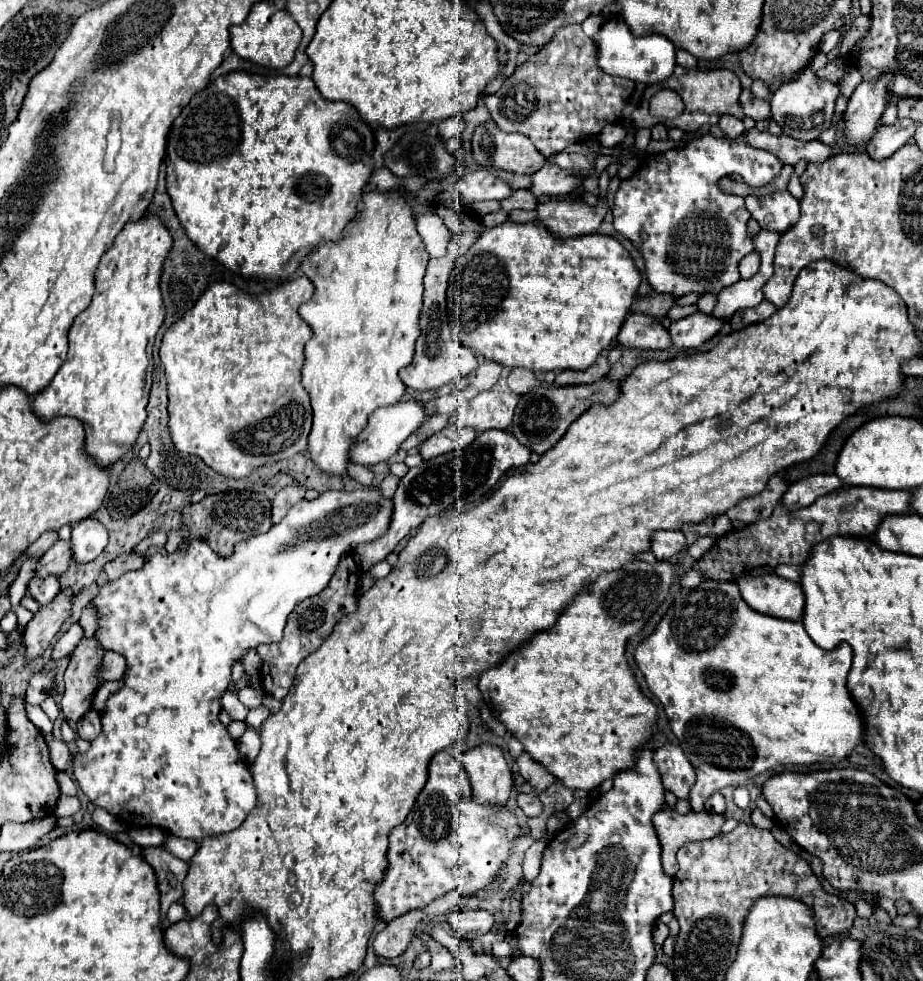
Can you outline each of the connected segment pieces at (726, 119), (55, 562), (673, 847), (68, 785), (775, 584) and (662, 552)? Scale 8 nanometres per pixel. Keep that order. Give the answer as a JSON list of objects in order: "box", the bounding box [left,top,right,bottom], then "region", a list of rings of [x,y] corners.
[{"box":[719,115,745,139],"region":[[[723,115],[723,117],[719,119],[719,127],[721,127],[721,129],[725,131],[725,135],[727,135],[727,137],[731,137],[731,139],[741,137],[741,135],[743,135],[743,131],[745,131],[743,121],[741,121],[741,119],[737,119],[737,117],[731,117],[731,115]]]},{"box":[35,541,71,579],"region":[[[57,541],[55,545],[51,545],[51,549],[37,563],[35,577],[39,577],[39,579],[49,577],[49,575],[59,577],[63,571],[67,571],[67,567],[71,563],[71,549],[67,543],[69,541]]]},{"box":[653,809,725,875],"region":[[[661,809],[653,815],[653,827],[657,839],[661,843],[661,861],[663,873],[675,875],[677,873],[677,859],[675,853],[681,845],[689,841],[705,841],[719,835],[721,825],[725,823],[723,815],[709,815],[705,811],[679,815],[671,809]]]},{"box":[57,771,77,795],"region":[[[59,771],[59,773],[57,773],[57,783],[59,783],[63,795],[75,795],[75,793],[77,793],[75,781],[73,781],[65,771]]]},{"box":[737,573,805,621],"region":[[[775,573],[769,575],[743,575],[737,581],[745,603],[765,615],[801,621],[805,597],[799,583],[787,581]]]},{"box":[651,531,685,561],"region":[[[657,531],[651,537],[651,551],[659,561],[665,561],[685,547],[685,535],[681,531]]]}]

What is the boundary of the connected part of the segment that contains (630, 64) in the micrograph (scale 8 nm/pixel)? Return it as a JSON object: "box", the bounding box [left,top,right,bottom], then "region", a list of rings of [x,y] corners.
{"box":[591,17,675,85],"region":[[[621,17],[607,19],[601,25],[599,33],[591,39],[595,41],[595,47],[597,47],[599,67],[613,77],[627,77],[633,83],[655,85],[655,83],[665,81],[675,69],[675,45],[671,45],[671,41],[667,41],[667,37],[663,37],[663,35],[633,37]]]}

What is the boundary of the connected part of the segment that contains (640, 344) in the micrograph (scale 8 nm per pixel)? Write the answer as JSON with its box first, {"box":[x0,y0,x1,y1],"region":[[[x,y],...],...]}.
{"box":[615,315,671,349],"region":[[[627,315],[615,343],[627,349],[669,349],[671,337],[657,319],[649,315]]]}

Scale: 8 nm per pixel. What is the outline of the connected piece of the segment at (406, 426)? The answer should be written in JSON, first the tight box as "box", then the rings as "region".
{"box":[349,399,427,465],"region":[[[409,399],[409,401],[399,401],[393,407],[381,407],[375,413],[371,413],[367,427],[359,433],[359,437],[355,439],[355,445],[351,447],[349,453],[349,463],[357,463],[357,465],[375,465],[381,461],[387,461],[391,455],[395,455],[395,451],[399,449],[399,445],[427,419],[425,409],[421,403]]]}

